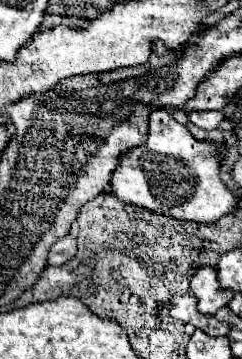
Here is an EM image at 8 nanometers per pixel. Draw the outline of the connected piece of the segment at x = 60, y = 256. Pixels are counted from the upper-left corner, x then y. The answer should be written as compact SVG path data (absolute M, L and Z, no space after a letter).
M71 233L65 235L63 239L59 239L49 251L49 265L63 265L69 259L73 259L75 253L77 253L77 243L75 241L77 239Z

